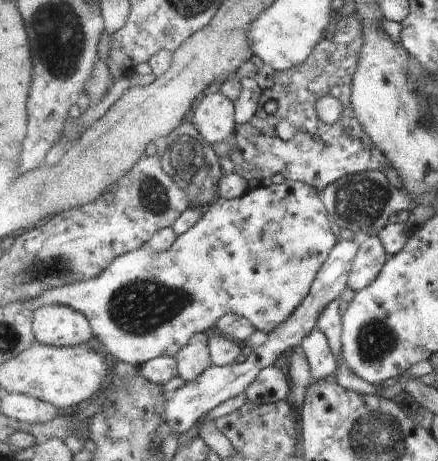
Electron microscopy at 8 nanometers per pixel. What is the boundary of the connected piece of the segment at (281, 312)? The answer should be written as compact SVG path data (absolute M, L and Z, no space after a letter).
M287 180L283 184L260 185L236 200L220 197L205 212L204 218L179 237L170 250L155 253L153 249L142 247L115 260L101 276L51 288L26 305L33 311L51 305L76 308L89 317L94 333L112 359L140 367L160 356L176 358L199 332L217 326L229 313L248 318L259 330L270 334L287 324L306 302L315 280L340 242L319 192L305 182Z

